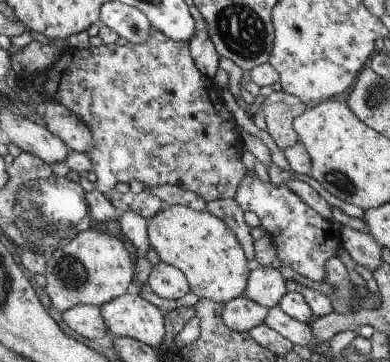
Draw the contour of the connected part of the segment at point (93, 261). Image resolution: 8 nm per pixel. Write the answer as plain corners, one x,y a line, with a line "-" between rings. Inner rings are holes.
91,228
77,233
65,248
57,249
53,254
48,255
45,278
47,284
44,288
47,290
51,304
58,311
64,312
75,308
77,305
101,306
123,296
127,292
127,288
133,280
133,262
131,262
131,256
129,256
129,252
127,252
127,248
121,240
107,233
101,234

